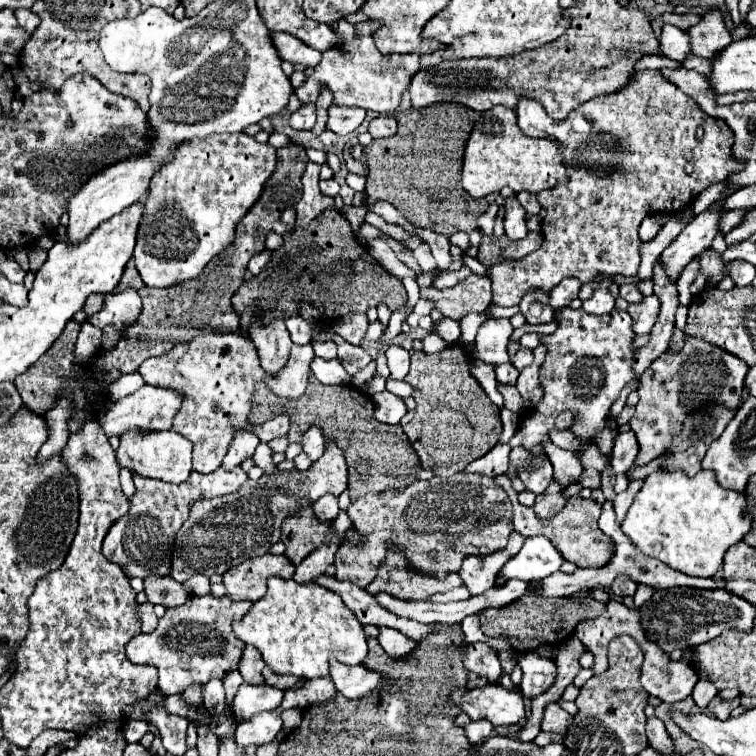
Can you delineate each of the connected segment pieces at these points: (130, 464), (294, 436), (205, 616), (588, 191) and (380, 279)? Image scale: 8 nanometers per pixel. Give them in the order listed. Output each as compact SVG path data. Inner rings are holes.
M174 430L162 434L124 434L120 438L120 448L116 450L116 462L120 468L128 468L132 474L144 478L156 478L172 484L182 484L192 472L192 446Z
M310 372L308 374L308 388L306 388L304 396L292 404L282 402L282 398L270 394L270 390L264 384L256 384L254 388L256 390L252 396L252 410L250 410L250 418L248 418L254 424L260 424L266 418L272 418L280 410L292 408L292 414L290 414L292 428L288 434L290 442L300 442L304 432L310 426L322 428L324 440L334 440L334 444L342 450L342 454L348 462L348 472L350 472L348 490L350 490L352 500L358 500L362 494L382 492L388 488L402 490L402 488L410 486L416 480L414 474L422 470L420 460L418 460L414 448L410 446L402 426L380 424L374 418L374 406L372 406L370 396L350 384L324 386Z
M214 594L190 596L182 606L168 608L164 618L160 618L160 624L154 632L138 634L136 638L132 638L126 646L126 656L132 664L156 666L158 668L158 688L166 696L184 692L192 684L206 686L210 678L220 678L222 680L226 674L230 674L232 670L238 670L238 666L240 666L242 650L244 650L246 644L236 638L236 634L232 630L232 620L242 618L250 610L250 606L252 606L252 602L246 602L246 600L244 602L234 602L234 600L230 600L230 596L222 596L222 598L216 598Z
M642 70L624 90L580 104L568 114L566 120L562 120L562 124L556 124L534 100L522 100L516 108L516 114L518 126L526 136L548 136L564 146L568 152L568 170L574 168L574 174L568 174L568 184L554 186L537 195L540 206L546 210L546 216L542 218L544 242L540 250L524 256L522 260L502 262L488 270L488 278L492 280L492 302L496 306L514 306L526 292L550 292L570 276L578 278L582 284L594 282L598 276L636 276L640 266L640 222L646 216L656 216L654 212L678 214L686 210L686 206L690 206L690 198L694 202L704 188L714 182L722 182L740 170L732 154L734 132L728 128L728 124L721 118L702 114L696 100L684 94L658 70ZM688 162L694 164L694 174L684 172ZM616 166L620 166L618 182L612 178Z
M326 208L320 212L306 228L294 228L282 234L284 244L272 252L270 262L262 268L262 272L256 278L246 280L232 296L232 308L240 316L240 334L246 336L248 328L254 318L258 318L262 324L272 320L286 320L292 316L300 316L300 302L308 302L314 306L320 314L320 324L330 326L336 318L346 316L350 312L366 312L368 308L376 308L378 304L386 304L392 312L402 308L406 304L406 288L402 282L394 282L394 276L390 276L368 252L368 246L360 244L352 238L350 224L344 220L344 216L334 210Z

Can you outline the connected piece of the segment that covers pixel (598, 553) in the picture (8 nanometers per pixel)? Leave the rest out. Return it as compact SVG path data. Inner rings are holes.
M496 476L494 480L500 486L506 486L506 492L512 498L512 506L514 506L514 518L512 520L514 520L514 530L518 534L522 534L524 538L530 538L530 536L544 536L544 538L548 538L554 544L554 548L562 554L562 558L572 562L572 564L576 564L578 568L602 568L602 566L606 566L610 562L614 542L612 542L612 538L608 538L598 528L598 518L600 518L600 512L602 512L602 504L598 504L594 500L584 500L580 496L572 496L568 500L568 504L556 516L540 520L540 518L536 518L532 508L524 508L518 502L518 494L512 490L510 478Z

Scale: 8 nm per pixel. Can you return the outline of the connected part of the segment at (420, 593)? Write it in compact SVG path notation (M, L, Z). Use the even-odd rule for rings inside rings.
M390 554L390 562L386 562L386 566L380 566L376 580L366 590L372 596L386 592L400 600L426 602L428 596L448 592L462 584L464 582L458 574L450 574L442 582L438 582L436 578L422 578L422 574L410 574L410 570L402 566L402 558L398 558L398 554Z

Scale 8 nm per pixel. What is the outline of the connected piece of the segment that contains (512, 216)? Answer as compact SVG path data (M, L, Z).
M516 198L506 200L506 218L504 218L504 234L510 240L522 240L528 230L526 230L526 212L522 212L522 206L518 206Z

